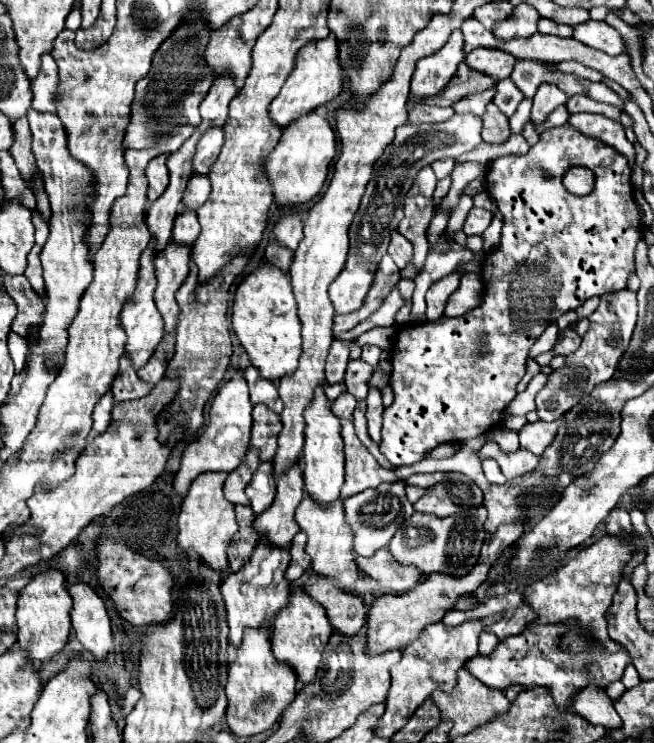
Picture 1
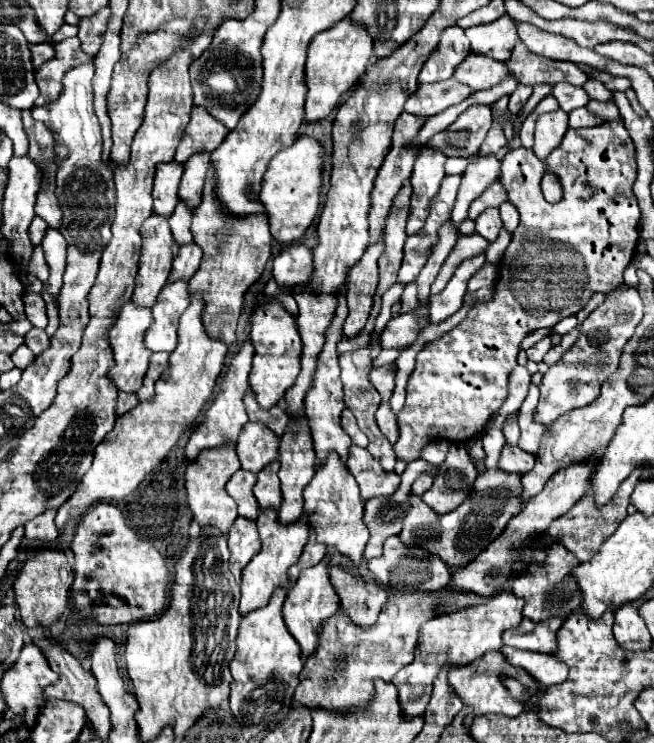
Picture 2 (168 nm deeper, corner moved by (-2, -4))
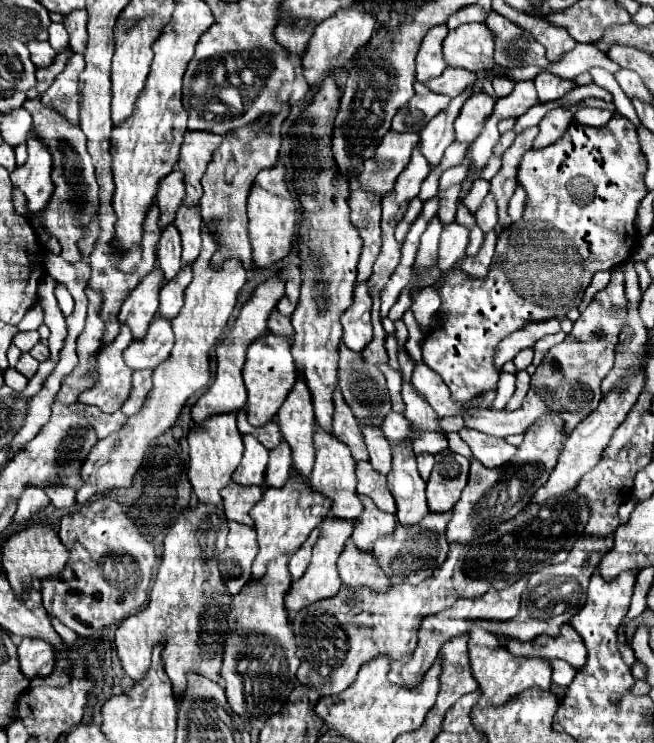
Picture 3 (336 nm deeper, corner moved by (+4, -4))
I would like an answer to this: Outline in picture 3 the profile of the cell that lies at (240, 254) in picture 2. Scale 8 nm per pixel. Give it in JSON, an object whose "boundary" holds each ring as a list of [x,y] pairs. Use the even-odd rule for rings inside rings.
{"boundary":[[[283,106],[283,110],[279,114],[265,114],[261,116],[259,120],[263,118],[271,118],[271,130],[261,130],[261,126],[255,122],[255,124],[249,124],[245,128],[235,128],[231,130],[227,136],[223,136],[223,142],[221,146],[213,152],[213,158],[211,162],[207,164],[207,170],[203,174],[203,196],[201,196],[201,216],[203,216],[203,222],[207,224],[207,228],[213,232],[215,236],[215,242],[217,242],[217,252],[215,256],[211,258],[211,266],[219,266],[223,264],[223,260],[227,258],[237,258],[243,262],[243,268],[245,270],[251,270],[253,268],[253,248],[251,248],[251,242],[249,242],[249,232],[247,232],[247,196],[249,196],[249,190],[253,186],[253,180],[255,176],[263,170],[263,168],[269,168],[278,161],[279,148],[281,147],[282,135],[280,133],[283,120],[287,118],[289,114],[289,108]]]}

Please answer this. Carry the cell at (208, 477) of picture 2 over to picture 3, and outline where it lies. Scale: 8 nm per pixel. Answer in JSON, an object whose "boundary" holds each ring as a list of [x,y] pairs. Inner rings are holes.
{"boundary":[[[217,414],[207,418],[207,422],[203,422],[203,428],[193,428],[191,436],[189,436],[189,484],[193,488],[193,494],[197,496],[197,502],[203,504],[213,504],[213,506],[221,506],[223,498],[221,498],[221,490],[223,486],[227,486],[231,482],[231,474],[233,470],[239,466],[243,456],[243,440],[241,434],[237,430],[237,420],[235,414]]]}

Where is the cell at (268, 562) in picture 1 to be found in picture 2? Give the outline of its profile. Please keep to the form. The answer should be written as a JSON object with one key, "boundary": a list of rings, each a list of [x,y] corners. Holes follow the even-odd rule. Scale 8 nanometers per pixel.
{"boundary":[[[267,508],[267,510],[261,510],[259,518],[257,518],[257,528],[259,528],[259,534],[261,534],[261,542],[263,542],[263,548],[257,556],[253,556],[253,560],[247,564],[247,568],[243,570],[243,578],[241,578],[241,606],[239,606],[239,612],[251,612],[255,608],[263,608],[271,594],[275,592],[275,588],[291,588],[289,584],[289,576],[287,576],[287,570],[299,560],[301,552],[303,552],[303,546],[307,544],[307,538],[309,538],[309,520],[307,516],[299,516],[297,522],[293,524],[281,524],[279,518],[277,518],[277,508]]]}

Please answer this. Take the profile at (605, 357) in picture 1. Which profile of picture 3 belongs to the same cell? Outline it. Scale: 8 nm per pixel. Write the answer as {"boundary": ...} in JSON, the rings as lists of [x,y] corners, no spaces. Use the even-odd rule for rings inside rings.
{"boundary":[[[615,268],[611,270],[611,282],[607,284],[607,288],[593,298],[593,302],[587,306],[585,312],[581,312],[581,316],[573,324],[573,330],[565,336],[563,344],[555,346],[557,350],[551,350],[553,358],[549,360],[545,358],[545,362],[537,366],[537,372],[531,376],[531,390],[525,396],[523,406],[515,412],[505,412],[505,410],[493,412],[489,408],[473,408],[473,416],[463,416],[465,426],[491,436],[505,438],[511,434],[525,432],[537,418],[559,412],[559,410],[583,412],[585,416],[591,414],[601,400],[601,390],[599,390],[601,380],[613,368],[615,346],[619,342],[619,332],[623,328],[625,318],[627,318],[625,278],[623,278],[623,272]],[[555,366],[559,368],[559,372],[555,372]]]}

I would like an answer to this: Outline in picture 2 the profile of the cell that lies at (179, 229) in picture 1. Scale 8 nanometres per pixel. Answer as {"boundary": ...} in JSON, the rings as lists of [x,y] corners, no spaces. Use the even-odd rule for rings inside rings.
{"boundary":[[[195,242],[185,244],[185,248],[181,248],[181,252],[177,252],[177,256],[173,260],[173,270],[171,270],[169,282],[177,282],[177,280],[189,282],[193,278],[193,274],[197,272],[201,258],[203,258],[203,252],[201,252],[201,248],[195,246]]]}

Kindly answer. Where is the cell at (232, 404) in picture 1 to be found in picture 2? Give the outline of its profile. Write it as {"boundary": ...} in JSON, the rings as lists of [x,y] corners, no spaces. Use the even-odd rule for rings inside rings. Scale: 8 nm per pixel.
{"boundary":[[[249,340],[243,342],[243,346],[235,352],[235,356],[231,358],[229,366],[227,366],[227,372],[225,372],[225,378],[221,382],[221,388],[219,388],[219,394],[217,398],[213,400],[213,404],[207,408],[203,420],[195,426],[195,432],[191,434],[189,438],[189,444],[185,448],[185,454],[189,460],[193,460],[201,450],[205,448],[215,448],[219,444],[225,444],[229,440],[237,440],[241,428],[245,426],[245,422],[249,420],[245,416],[245,404],[243,404],[243,396],[249,388],[249,382],[247,382],[247,376],[249,376],[249,370],[251,370],[251,360],[253,360],[253,344]]]}

